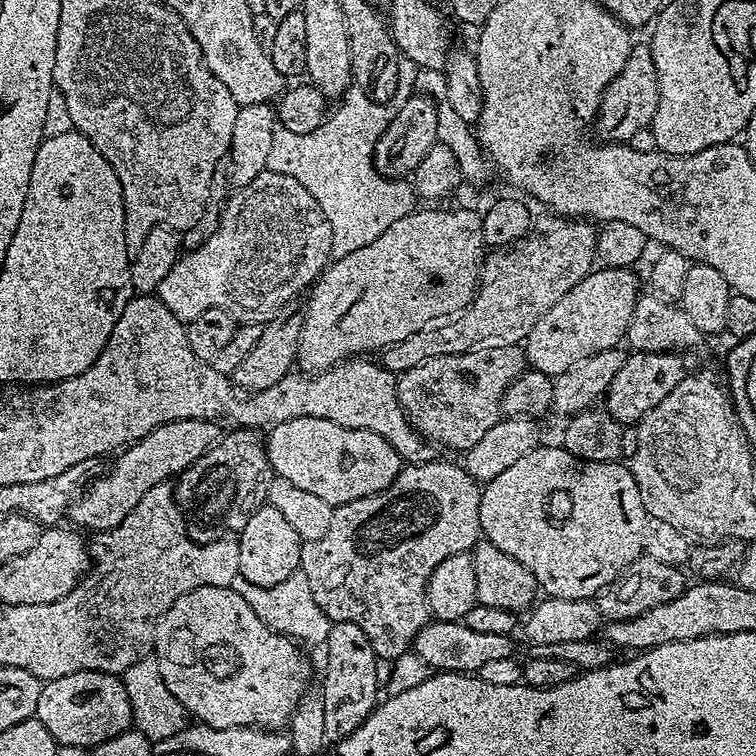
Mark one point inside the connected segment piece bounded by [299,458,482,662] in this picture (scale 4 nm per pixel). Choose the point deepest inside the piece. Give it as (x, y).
(372, 568)

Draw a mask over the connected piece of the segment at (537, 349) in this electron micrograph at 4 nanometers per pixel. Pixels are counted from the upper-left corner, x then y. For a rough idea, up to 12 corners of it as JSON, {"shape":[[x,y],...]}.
{"shape":[[600,266],[531,325],[526,360],[555,378],[627,337],[642,295]]}

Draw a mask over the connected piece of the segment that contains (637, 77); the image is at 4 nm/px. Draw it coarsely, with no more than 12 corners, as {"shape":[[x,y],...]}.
{"shape":[[647,43],[600,94],[595,135],[630,142],[658,110]]}

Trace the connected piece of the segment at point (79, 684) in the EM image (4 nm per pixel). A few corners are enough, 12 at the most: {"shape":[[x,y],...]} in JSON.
{"shape":[[119,675],[41,687],[35,719],[57,745],[93,749],[133,723]]}

